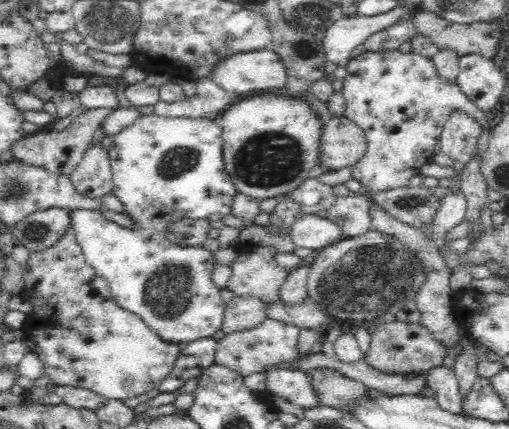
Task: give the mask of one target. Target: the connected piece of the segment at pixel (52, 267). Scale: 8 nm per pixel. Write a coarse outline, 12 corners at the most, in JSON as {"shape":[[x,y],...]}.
{"shape":[[71,226],[30,252],[21,330],[55,386],[124,401],[181,344],[122,309]]}

